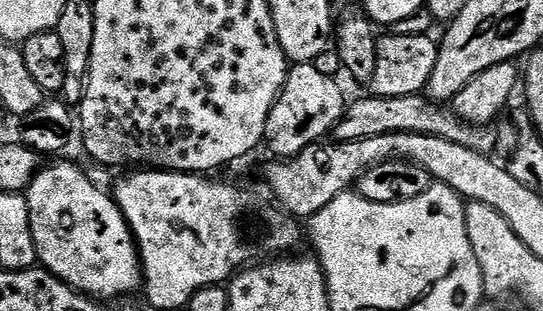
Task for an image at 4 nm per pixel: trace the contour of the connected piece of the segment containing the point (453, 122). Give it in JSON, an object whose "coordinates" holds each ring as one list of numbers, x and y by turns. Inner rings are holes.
{"coordinates":[[365,94,361,100,356,100,353,104,351,101,345,107,344,117,334,125,334,136,336,140,354,142,362,138,378,138,378,134,417,132,427,136,450,138,450,142,458,142,458,146,470,146,470,150,492,154,496,148,496,136,492,130,488,126,465,124,457,120,455,112,420,94,398,98]]}

